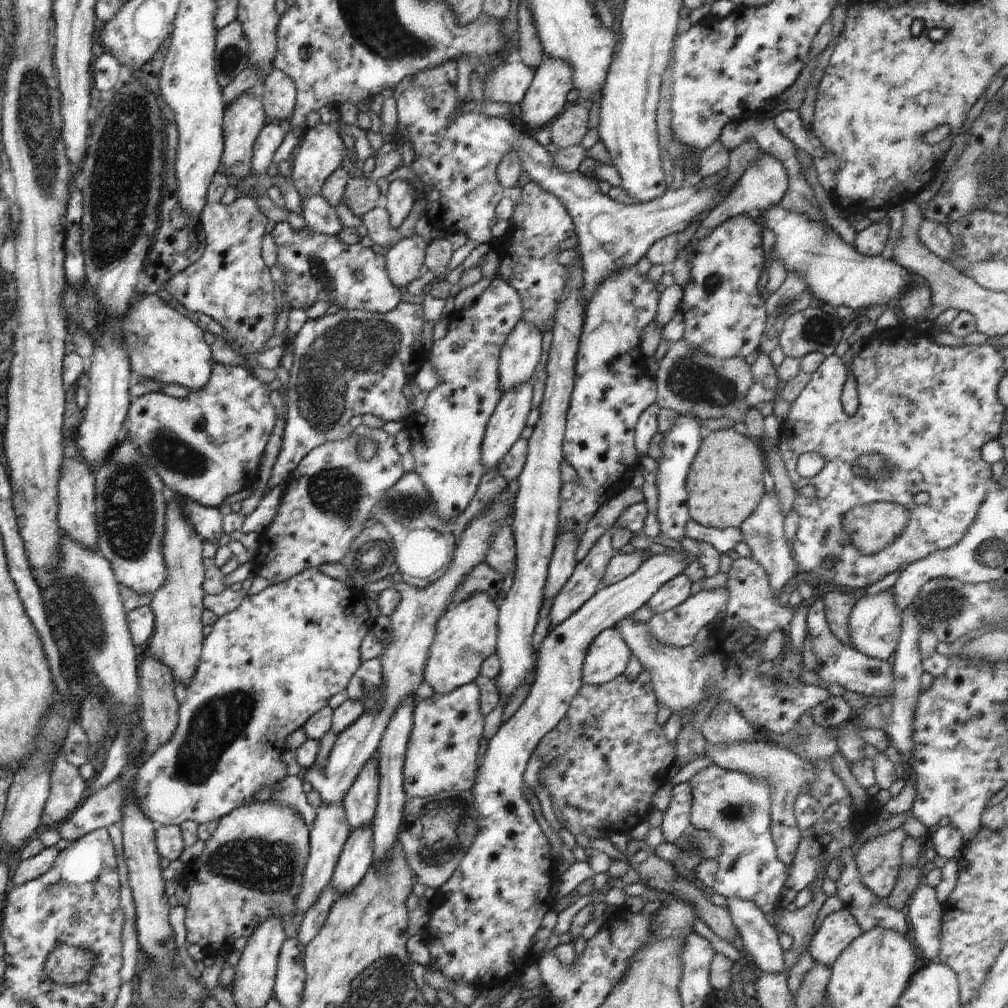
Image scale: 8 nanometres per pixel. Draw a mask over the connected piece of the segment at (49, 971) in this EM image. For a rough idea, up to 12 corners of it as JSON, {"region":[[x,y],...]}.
{"region":[[58,945],[44,963],[47,977],[84,982],[93,957],[82,946]]}

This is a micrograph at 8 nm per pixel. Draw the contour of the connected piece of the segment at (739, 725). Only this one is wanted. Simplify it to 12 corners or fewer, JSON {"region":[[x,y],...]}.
{"region":[[720,701],[704,720],[708,743],[748,741],[756,729]]}

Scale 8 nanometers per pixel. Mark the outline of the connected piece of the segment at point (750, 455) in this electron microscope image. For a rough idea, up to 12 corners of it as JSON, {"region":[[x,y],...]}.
{"region":[[702,439],[686,475],[690,519],[737,528],[765,493],[760,443]]}

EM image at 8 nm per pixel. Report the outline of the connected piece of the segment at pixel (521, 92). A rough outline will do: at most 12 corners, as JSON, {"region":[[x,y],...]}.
{"region":[[502,63],[483,80],[488,102],[517,107],[535,70]]}

